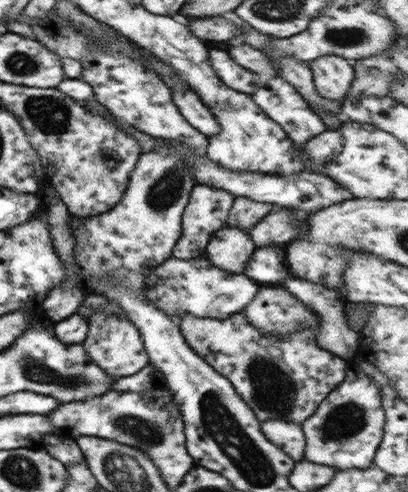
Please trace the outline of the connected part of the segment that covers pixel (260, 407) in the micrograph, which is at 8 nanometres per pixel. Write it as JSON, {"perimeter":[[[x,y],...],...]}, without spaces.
{"perimeter":[[[241,312],[225,319],[185,314],[176,323],[185,342],[233,384],[234,390],[261,423],[285,420],[302,424],[315,413],[332,389],[346,378],[348,360],[320,348],[316,331],[310,327],[302,327],[302,331],[286,337],[270,337],[250,326]]]}

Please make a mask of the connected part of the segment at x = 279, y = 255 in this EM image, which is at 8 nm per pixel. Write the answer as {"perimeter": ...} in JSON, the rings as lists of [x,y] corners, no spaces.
{"perimeter":[[[270,245],[257,248],[244,267],[245,276],[248,276],[255,283],[280,284],[286,282],[291,274],[286,266],[285,245]]]}

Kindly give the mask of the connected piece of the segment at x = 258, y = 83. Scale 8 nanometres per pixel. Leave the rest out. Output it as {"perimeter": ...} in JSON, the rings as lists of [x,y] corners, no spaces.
{"perimeter":[[[210,49],[209,52],[210,58],[208,60],[210,60],[210,66],[228,88],[251,95],[263,85],[265,79],[259,74],[236,64],[228,56],[228,51]]]}

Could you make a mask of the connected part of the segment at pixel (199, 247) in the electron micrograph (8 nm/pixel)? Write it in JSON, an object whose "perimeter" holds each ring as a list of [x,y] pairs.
{"perimeter":[[[198,185],[191,190],[188,204],[182,215],[182,232],[176,246],[173,248],[173,256],[188,260],[204,256],[210,237],[220,228],[226,226],[230,207],[234,196],[224,189],[211,186]]]}

